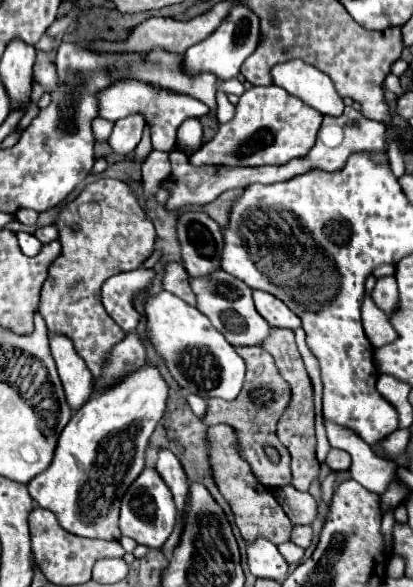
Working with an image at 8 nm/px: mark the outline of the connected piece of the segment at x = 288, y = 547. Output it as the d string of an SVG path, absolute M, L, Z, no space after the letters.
M282 543L278 549L280 549L282 557L284 557L290 565L298 565L298 563L304 559L304 549L300 549L300 547L294 545L294 543Z

